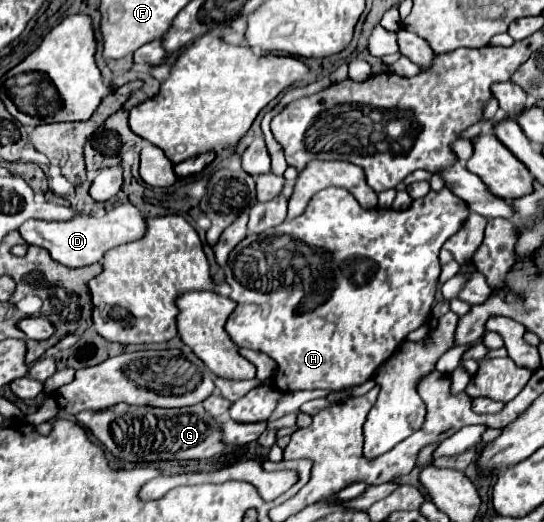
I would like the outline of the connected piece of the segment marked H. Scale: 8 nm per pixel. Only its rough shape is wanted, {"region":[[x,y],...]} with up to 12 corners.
{"region":[[449,187],[323,189],[245,237],[225,329],[273,387],[363,385],[429,319]]}

